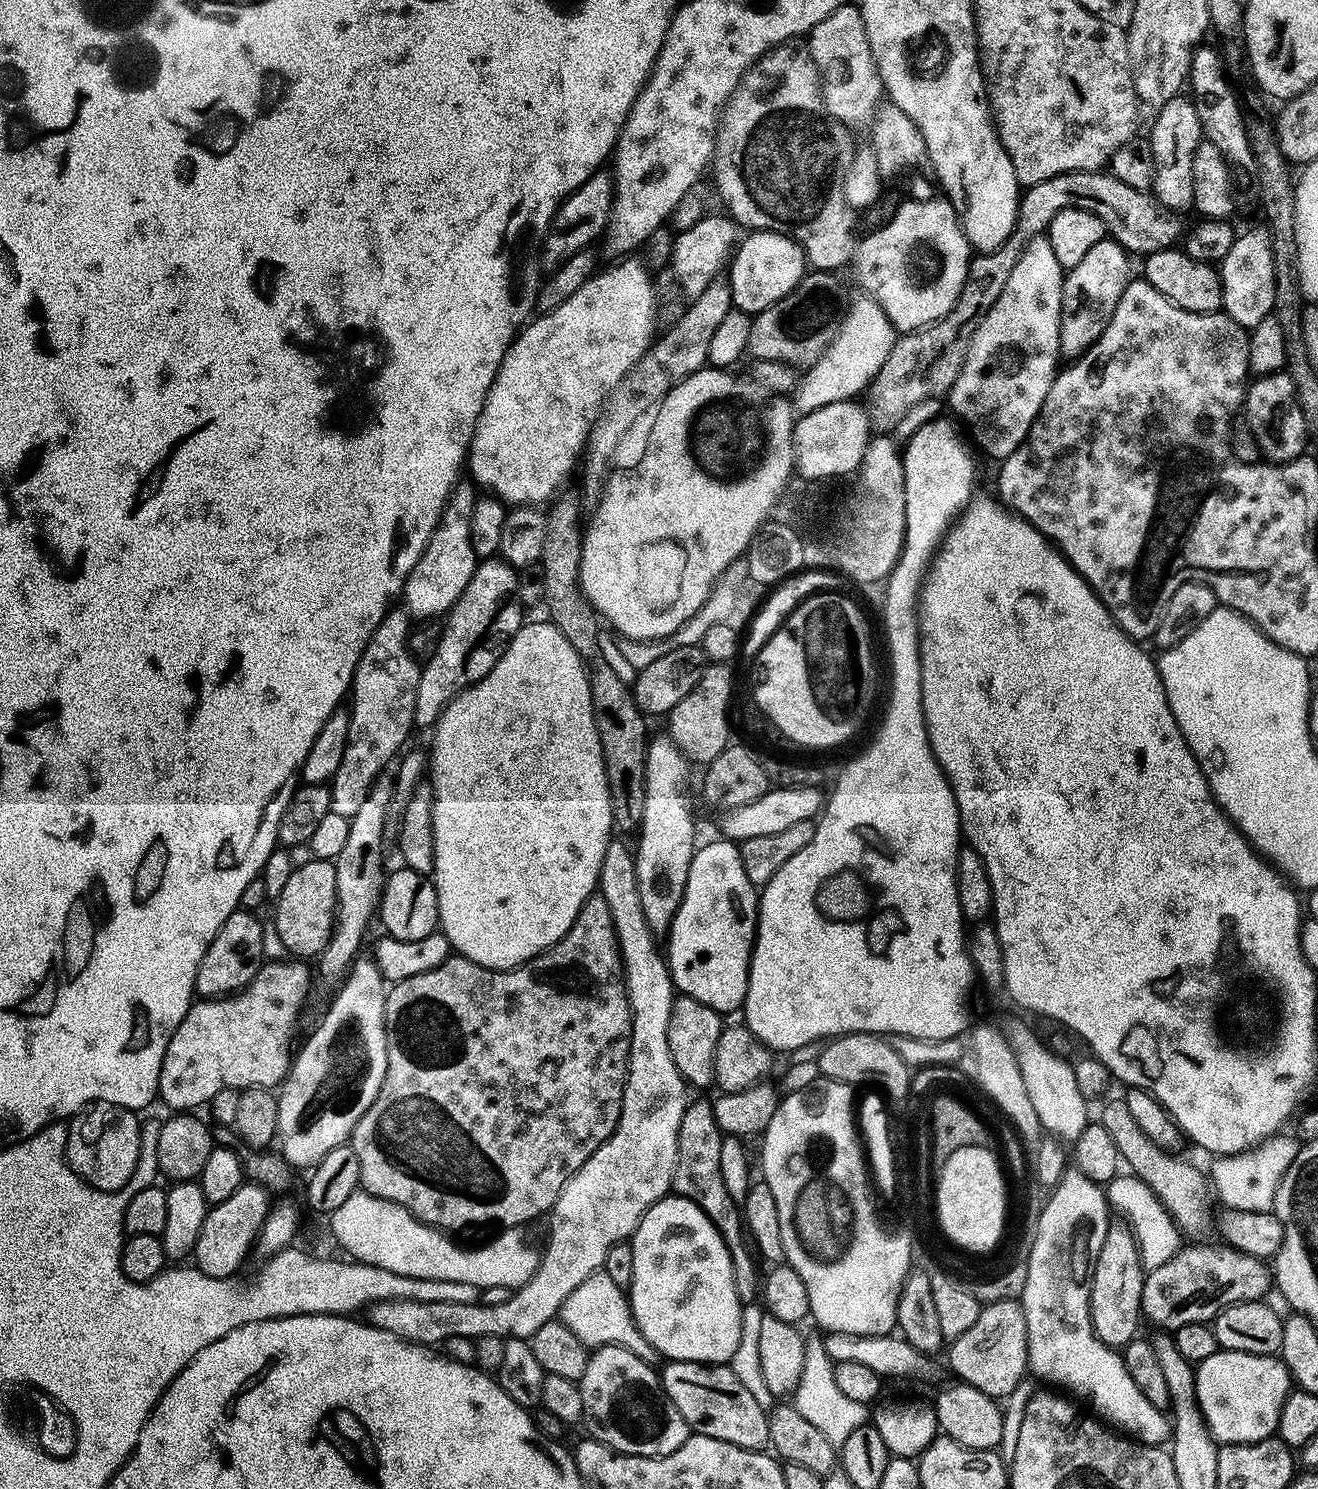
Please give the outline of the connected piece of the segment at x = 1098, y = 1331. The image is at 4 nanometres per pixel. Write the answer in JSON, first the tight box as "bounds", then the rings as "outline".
{"bounds":[1089,1226,1145,1348],"outline":[[[1126,1226],[1111,1227],[1098,1258],[1093,1261],[1092,1279],[1089,1281],[1091,1322],[1096,1336],[1104,1344],[1122,1348],[1135,1339],[1138,1322],[1142,1320],[1140,1306],[1145,1275],[1140,1249],[1131,1229]]]}

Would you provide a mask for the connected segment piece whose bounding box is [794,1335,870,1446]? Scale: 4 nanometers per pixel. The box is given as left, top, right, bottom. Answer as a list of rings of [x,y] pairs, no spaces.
[[[818,1335],[805,1339],[805,1365],[802,1366],[800,1381],[794,1391],[796,1409],[813,1426],[818,1426],[822,1434],[834,1445],[839,1446],[850,1438],[850,1430],[858,1430],[858,1426],[869,1423],[870,1412],[865,1405],[846,1398],[842,1390],[834,1383],[834,1362],[826,1354],[823,1339]]]

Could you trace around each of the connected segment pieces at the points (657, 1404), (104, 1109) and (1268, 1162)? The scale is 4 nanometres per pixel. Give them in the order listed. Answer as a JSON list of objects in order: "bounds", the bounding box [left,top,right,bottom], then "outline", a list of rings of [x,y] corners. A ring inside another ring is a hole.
[{"bounds":[578,1344,688,1456],"outline":[[[603,1344],[589,1355],[586,1374],[578,1383],[582,1390],[583,1423],[592,1431],[591,1439],[600,1440],[625,1456],[665,1456],[687,1442],[688,1423],[664,1392],[661,1373],[652,1367],[649,1361],[617,1344]]]},{"bounds":[64,1101,140,1192],"outline":[[[96,1101],[71,1117],[64,1157],[77,1177],[100,1192],[120,1192],[133,1176],[140,1156],[140,1122],[133,1109]]]},{"bounds":[1206,1135,1302,1212],"outline":[[[1284,1135],[1268,1137],[1244,1152],[1211,1159],[1213,1161],[1206,1172],[1213,1191],[1217,1192],[1225,1207],[1255,1212],[1271,1211],[1275,1207],[1276,1188],[1302,1147],[1296,1139]]]}]

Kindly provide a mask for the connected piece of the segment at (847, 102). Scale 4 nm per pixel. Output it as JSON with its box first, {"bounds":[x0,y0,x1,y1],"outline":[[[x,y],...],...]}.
{"bounds":[806,2,882,130],"outline":[[[849,2],[834,10],[825,21],[818,22],[812,28],[806,43],[820,75],[820,89],[824,95],[826,110],[849,130],[857,130],[863,124],[865,127],[881,103],[882,85],[859,7]]]}

